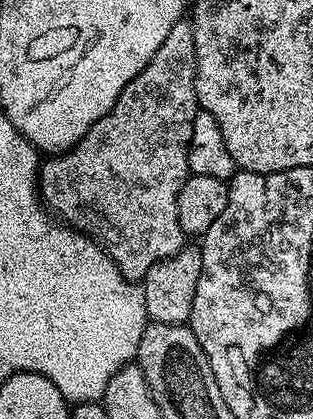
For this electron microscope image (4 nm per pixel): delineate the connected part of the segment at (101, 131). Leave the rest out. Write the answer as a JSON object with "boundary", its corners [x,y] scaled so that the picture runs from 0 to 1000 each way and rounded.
{"boundary":[[[585,43],[550,62],[550,81],[524,91],[486,148],[396,205],[348,272],[297,296],[240,353],[163,370],[128,391],[121,444],[137,489],[220,542],[304,573],[419,673],[463,668],[489,630],[562,606],[601,573],[569,527],[569,475],[575,453],[613,418],[601,358],[613,339],[613,291],[639,265],[620,212],[629,165],[620,60]]]}

